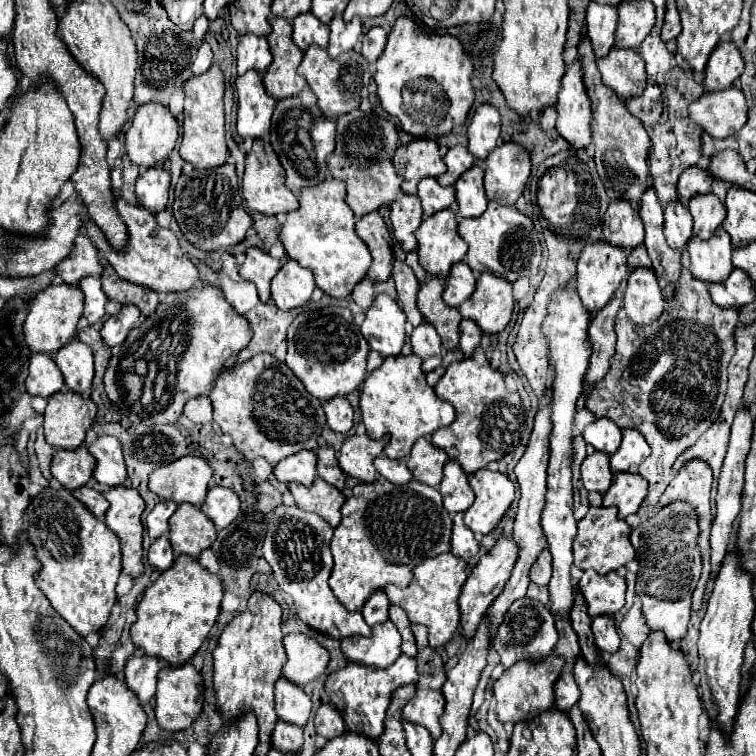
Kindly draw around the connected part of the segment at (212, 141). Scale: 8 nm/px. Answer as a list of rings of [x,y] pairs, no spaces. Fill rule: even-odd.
[[[213,64],[201,76],[189,78],[185,82],[185,108],[183,108],[183,138],[179,154],[183,160],[191,162],[197,170],[217,168],[227,160],[227,142],[225,142],[225,116],[223,116],[223,72]]]

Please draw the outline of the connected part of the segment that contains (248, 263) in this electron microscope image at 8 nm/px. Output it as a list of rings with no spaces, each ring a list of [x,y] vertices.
[[[249,248],[247,250],[247,260],[243,262],[243,266],[239,270],[239,276],[257,286],[257,294],[259,294],[261,302],[269,302],[269,298],[271,298],[269,284],[275,278],[279,268],[281,268],[281,262],[271,258],[265,250]]]

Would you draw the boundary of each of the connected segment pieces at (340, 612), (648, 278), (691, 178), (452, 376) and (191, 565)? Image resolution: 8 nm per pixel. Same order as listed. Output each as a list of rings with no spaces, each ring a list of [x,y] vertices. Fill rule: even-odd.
[[[277,506],[269,514],[267,532],[263,542],[263,556],[269,562],[279,588],[293,598],[297,608],[297,616],[317,632],[323,632],[331,638],[347,638],[347,636],[369,636],[375,624],[385,622],[389,610],[389,598],[379,588],[373,596],[367,598],[361,612],[345,610],[345,606],[335,598],[331,586],[327,584],[333,568],[333,556],[329,550],[329,542],[333,536],[333,528],[321,516],[313,512],[305,512],[299,506]],[[365,618],[365,622],[363,622]],[[369,624],[369,626],[367,626]]]
[[[635,268],[627,278],[627,290],[623,296],[623,308],[631,322],[651,324],[663,312],[663,290],[657,284],[657,276],[651,268]]]
[[[691,166],[679,178],[679,184],[677,184],[679,202],[683,202],[683,206],[687,206],[695,194],[709,194],[711,184],[713,184],[713,178],[705,170],[701,170],[699,166]]]
[[[481,346],[469,358],[449,364],[447,372],[435,384],[435,392],[441,400],[453,404],[457,416],[453,424],[433,432],[431,442],[443,448],[451,460],[457,460],[467,474],[485,468],[491,460],[501,460],[519,442],[525,430],[521,398],[517,392],[507,390],[503,374],[491,368]]]
[[[161,536],[151,544],[147,564],[161,570],[161,576],[145,590],[143,600],[137,606],[137,622],[131,626],[131,640],[147,656],[161,658],[171,666],[183,666],[199,652],[217,620],[223,584],[217,574],[207,572],[189,556],[179,556],[173,562],[173,550],[167,536]]]

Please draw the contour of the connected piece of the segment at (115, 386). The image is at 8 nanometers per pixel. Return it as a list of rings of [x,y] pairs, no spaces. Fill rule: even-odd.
[[[211,284],[181,294],[165,294],[157,310],[135,326],[139,314],[137,306],[121,306],[119,314],[103,324],[101,336],[107,346],[113,348],[123,342],[109,360],[103,378],[105,392],[131,422],[173,424],[181,416],[185,402],[209,394],[209,386],[217,372],[223,370],[225,360],[249,344],[249,322],[237,314],[223,292]]]

